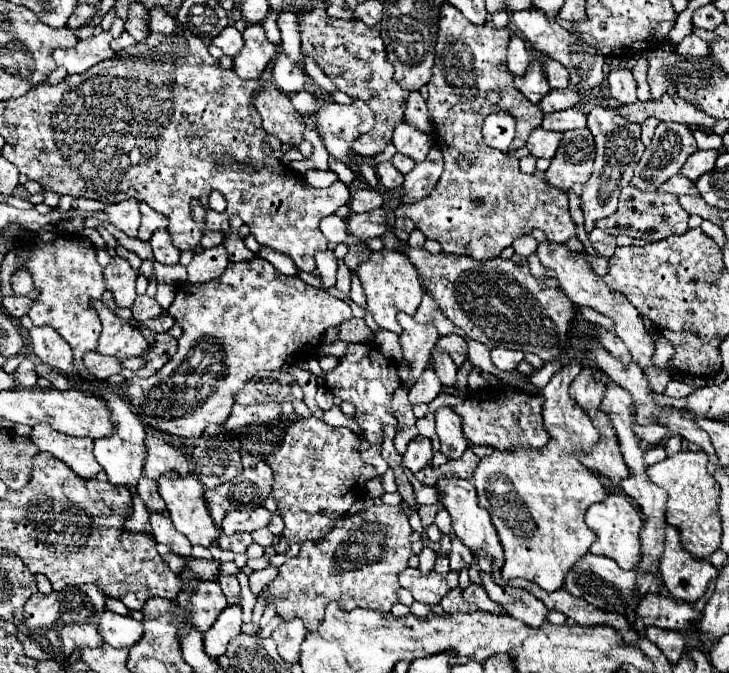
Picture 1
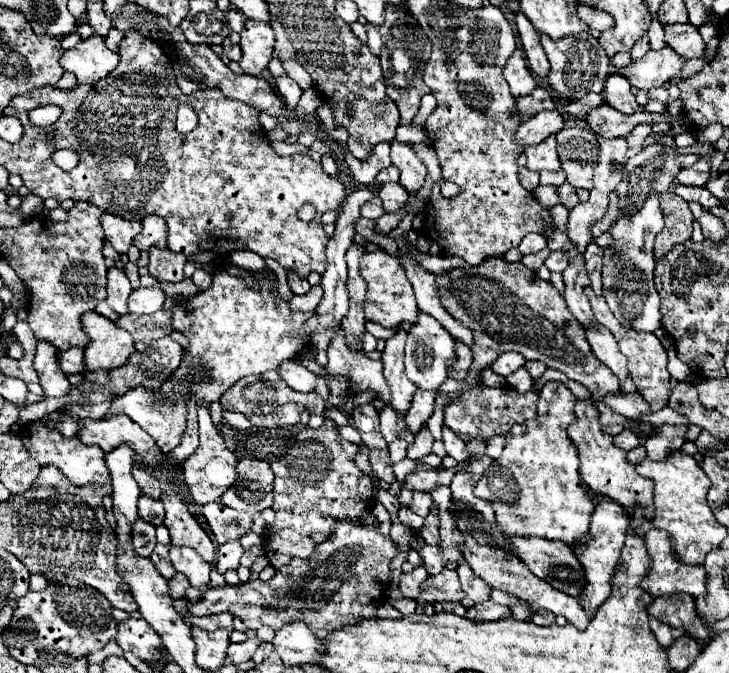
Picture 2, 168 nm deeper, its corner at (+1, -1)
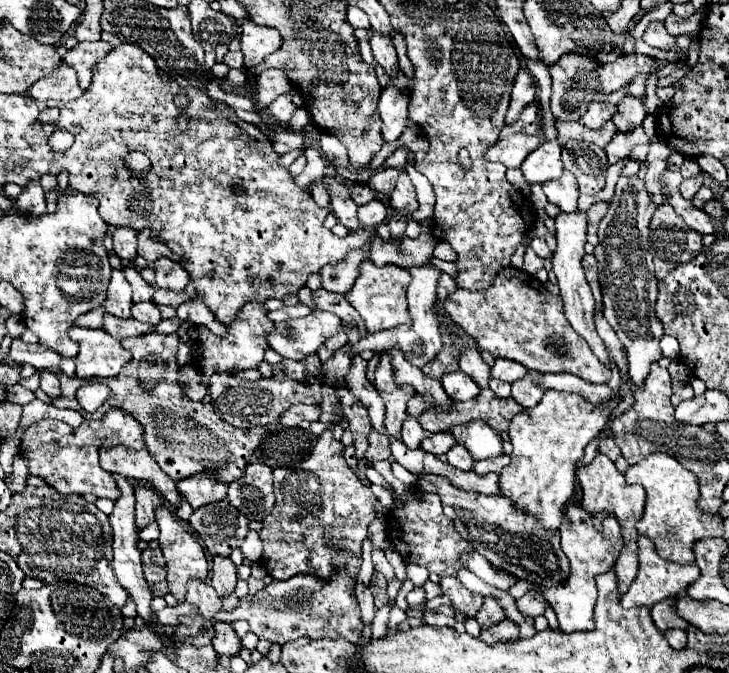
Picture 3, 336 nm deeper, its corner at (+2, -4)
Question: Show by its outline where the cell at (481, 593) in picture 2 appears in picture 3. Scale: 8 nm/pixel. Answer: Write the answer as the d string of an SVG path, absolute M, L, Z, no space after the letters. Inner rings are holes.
M484 596L484 604L476 614L476 620L480 622L480 628L488 628L490 624L496 624L504 616L506 614L504 614L504 608L500 606L500 602L496 598L492 598L492 596Z

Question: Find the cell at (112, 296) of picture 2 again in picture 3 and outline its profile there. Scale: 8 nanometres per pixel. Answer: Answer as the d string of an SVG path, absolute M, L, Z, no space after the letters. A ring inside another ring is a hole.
M112 270L112 280L108 286L104 308L108 314L118 318L130 318L132 308L132 288L124 278L122 270Z

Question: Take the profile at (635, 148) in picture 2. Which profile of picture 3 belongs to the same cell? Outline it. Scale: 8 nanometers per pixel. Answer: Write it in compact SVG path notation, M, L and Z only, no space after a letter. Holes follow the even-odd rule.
M642 126L630 130L630 132L626 132L626 134L618 132L618 134L614 136L614 140L604 148L606 154L608 154L608 162L614 164L614 162L618 162L620 158L630 156L632 148L634 148L636 144L644 144L644 142L648 142L648 138L646 138Z

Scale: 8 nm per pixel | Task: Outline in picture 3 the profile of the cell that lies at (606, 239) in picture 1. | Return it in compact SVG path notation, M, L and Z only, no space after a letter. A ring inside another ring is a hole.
M586 254L584 260L582 260L582 268L586 272L586 280L592 288L592 294L594 294L594 300L600 304L602 302L602 294L600 294L600 284L598 284L598 262L592 254Z

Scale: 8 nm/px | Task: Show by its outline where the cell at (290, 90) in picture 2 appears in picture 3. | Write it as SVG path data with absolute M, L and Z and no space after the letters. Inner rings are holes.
M288 94L278 96L278 98L268 106L268 114L270 114L274 120L278 120L280 124L288 124L290 118L292 118L292 114L294 114L294 110L296 110L296 106L294 106L294 102L292 102L292 96L288 96Z

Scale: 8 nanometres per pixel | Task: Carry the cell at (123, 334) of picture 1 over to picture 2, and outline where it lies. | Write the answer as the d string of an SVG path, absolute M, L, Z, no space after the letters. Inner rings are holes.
M89 311L81 317L83 331L89 337L89 343L85 347L85 369L83 373L91 371L111 371L121 367L131 353L135 353L133 337L117 327L113 321L97 315L95 311Z

